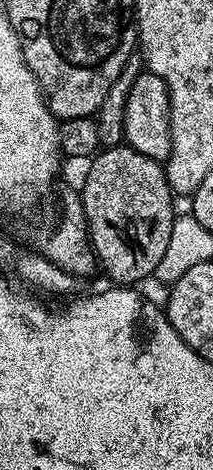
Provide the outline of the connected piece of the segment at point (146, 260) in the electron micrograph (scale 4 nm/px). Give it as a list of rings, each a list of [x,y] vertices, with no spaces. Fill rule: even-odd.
[[[126,143],[110,147],[110,165],[112,165],[112,189],[116,189],[114,211],[118,211],[118,215],[120,215],[120,223],[116,227],[124,229],[128,235],[120,235],[120,237],[128,237],[128,239],[120,239],[120,237],[110,239],[114,233],[114,229],[112,229],[110,235],[106,237],[106,243],[102,245],[102,249],[96,252],[102,253],[102,255],[96,255],[96,259],[102,273],[104,269],[105,275],[112,280],[109,282],[113,286],[136,287],[139,286],[139,281],[144,281],[147,277],[151,278],[155,274],[158,263],[162,263],[162,255],[170,244],[170,231],[174,220],[174,212],[172,213],[174,194],[171,187],[168,186],[168,177],[164,174],[164,165],[142,155],[142,151],[134,151]]]

